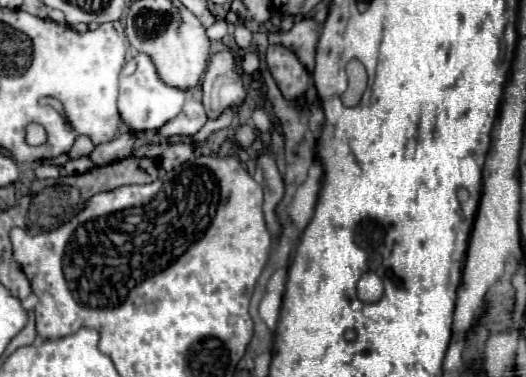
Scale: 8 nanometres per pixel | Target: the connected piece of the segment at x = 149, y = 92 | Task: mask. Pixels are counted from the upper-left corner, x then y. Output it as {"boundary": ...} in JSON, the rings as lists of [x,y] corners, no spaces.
{"boundary":[[[134,54],[120,74],[120,98],[118,98],[118,112],[120,120],[132,130],[132,132],[144,132],[144,130],[158,130],[172,118],[176,118],[184,104],[184,90],[166,86],[152,64],[152,60],[146,54]]]}

